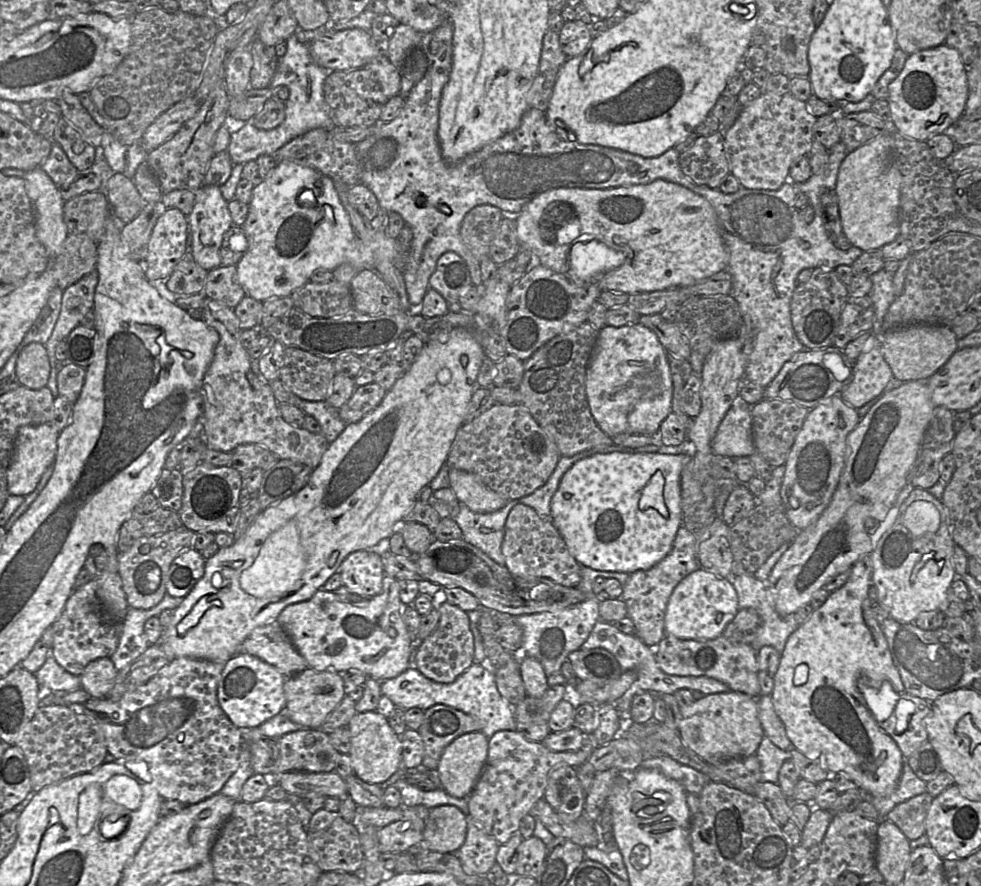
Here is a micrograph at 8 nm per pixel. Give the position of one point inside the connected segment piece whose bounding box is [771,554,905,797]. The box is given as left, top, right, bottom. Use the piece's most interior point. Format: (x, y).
(819, 695)

